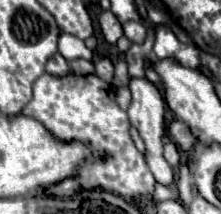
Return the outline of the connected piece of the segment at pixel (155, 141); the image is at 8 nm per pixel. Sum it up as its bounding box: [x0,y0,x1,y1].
[128,78,174,188]

